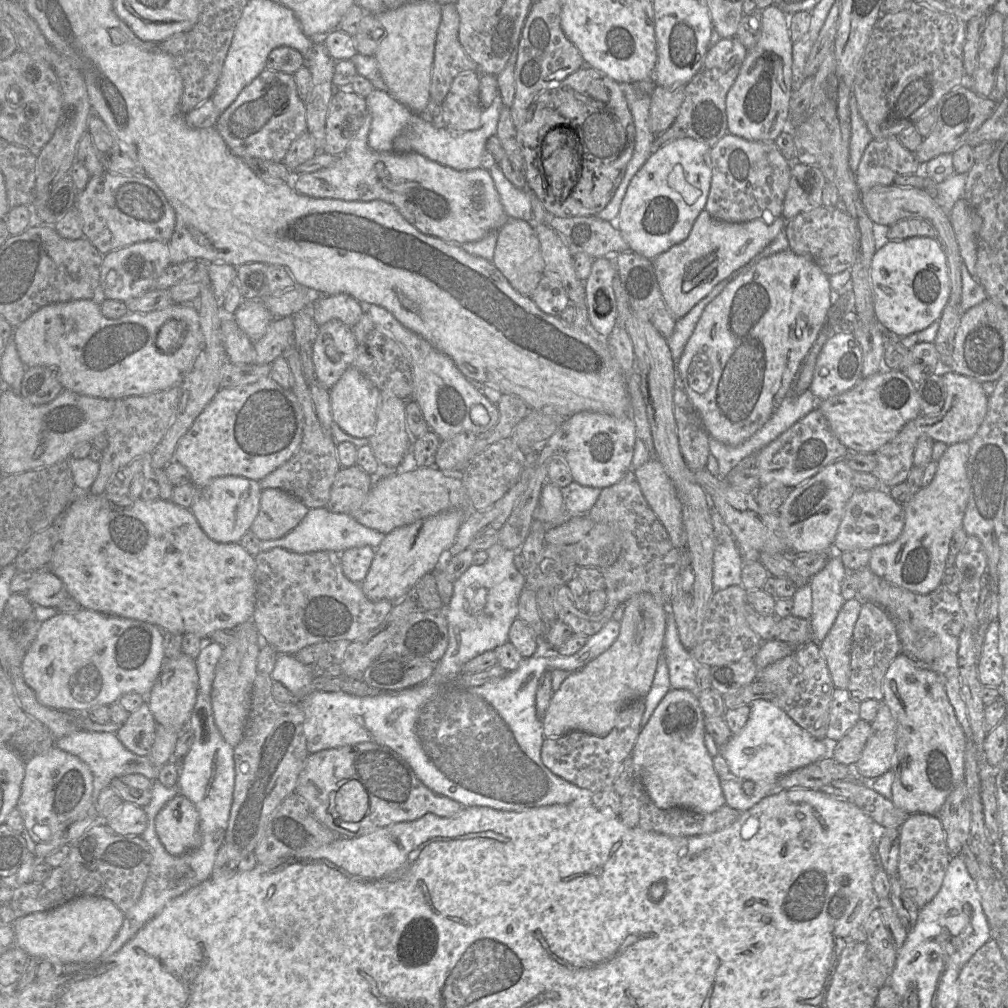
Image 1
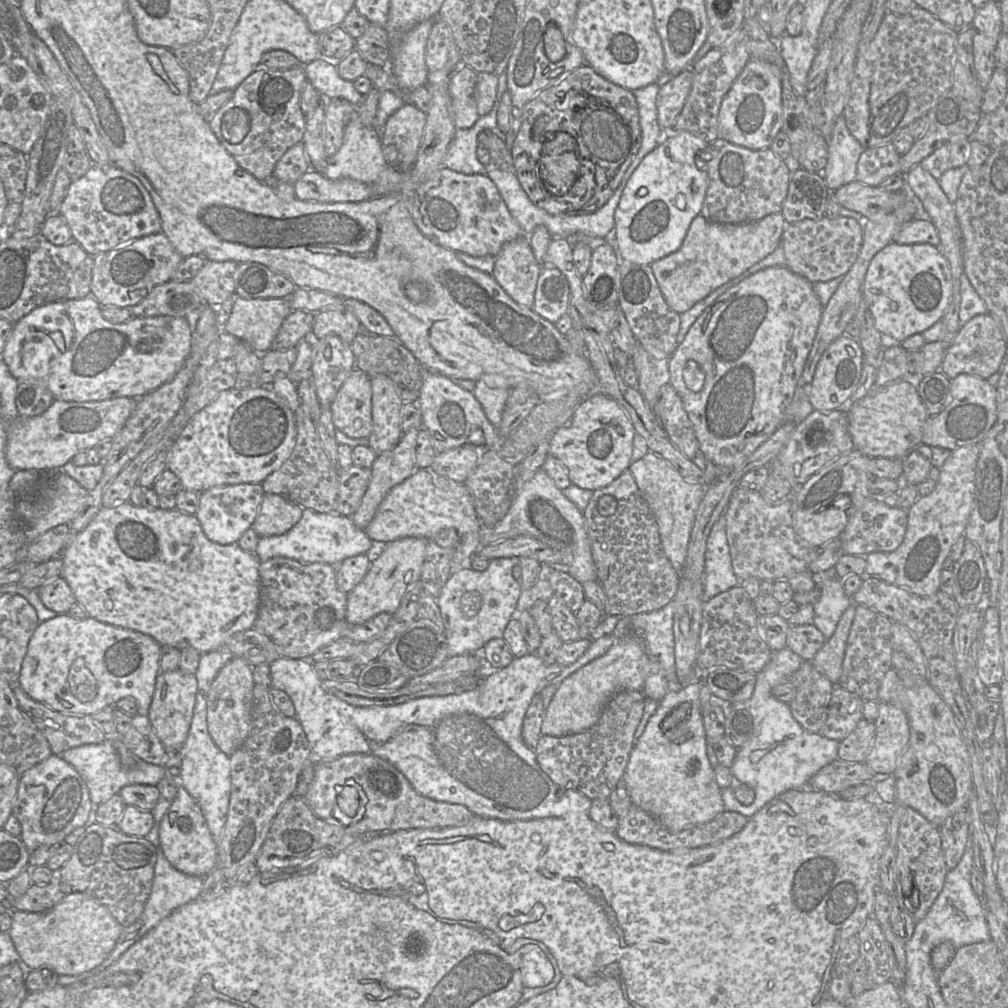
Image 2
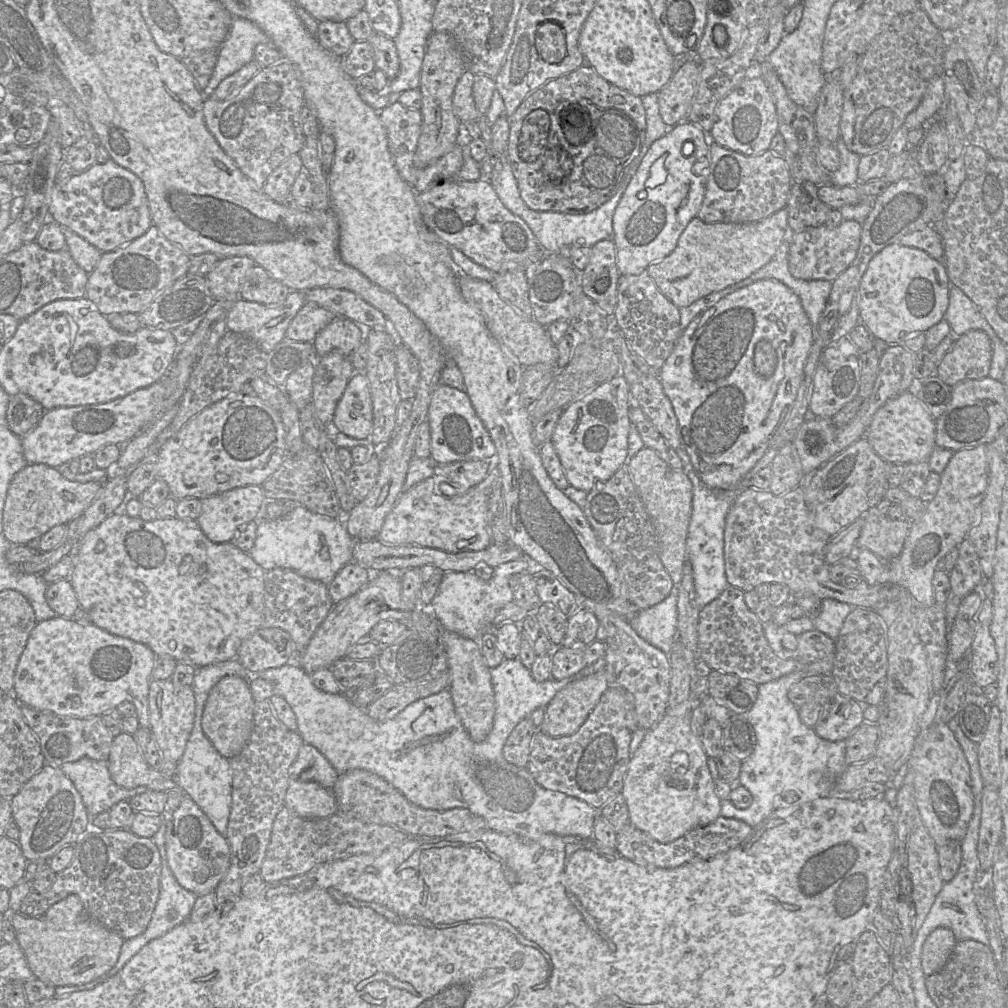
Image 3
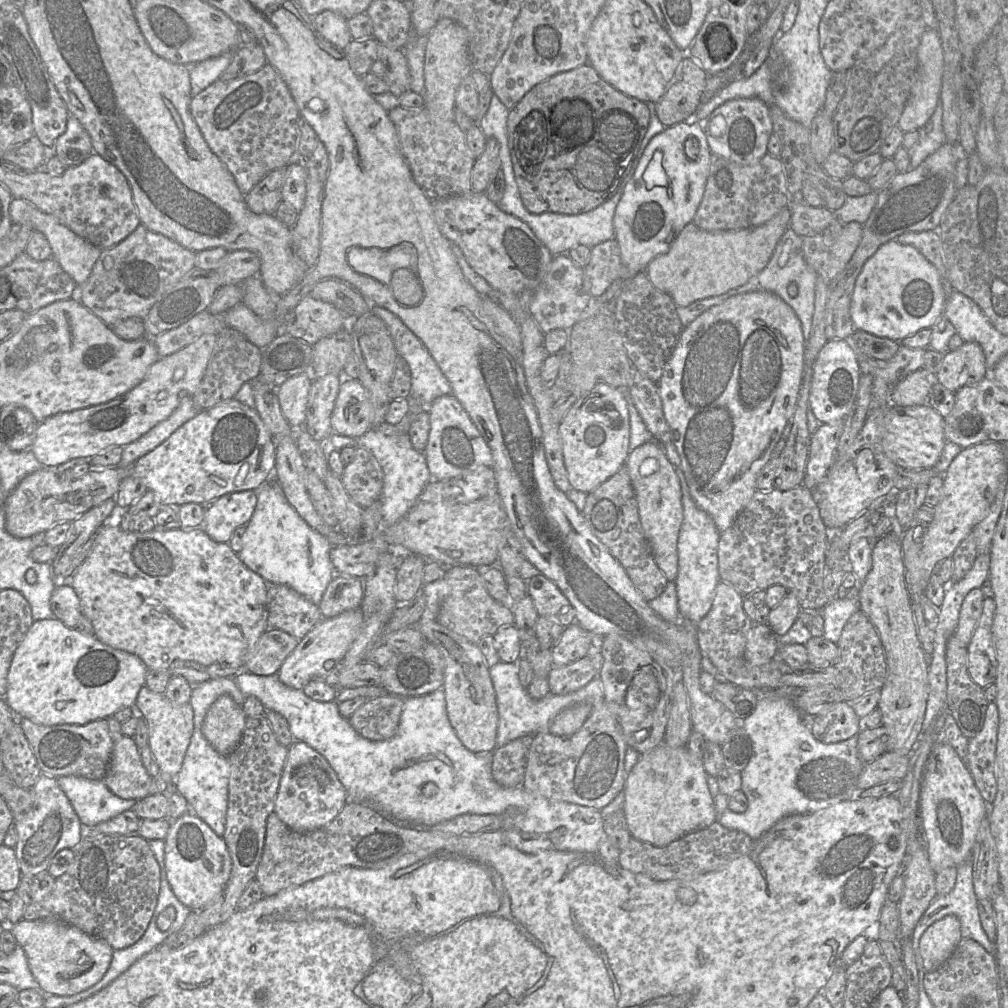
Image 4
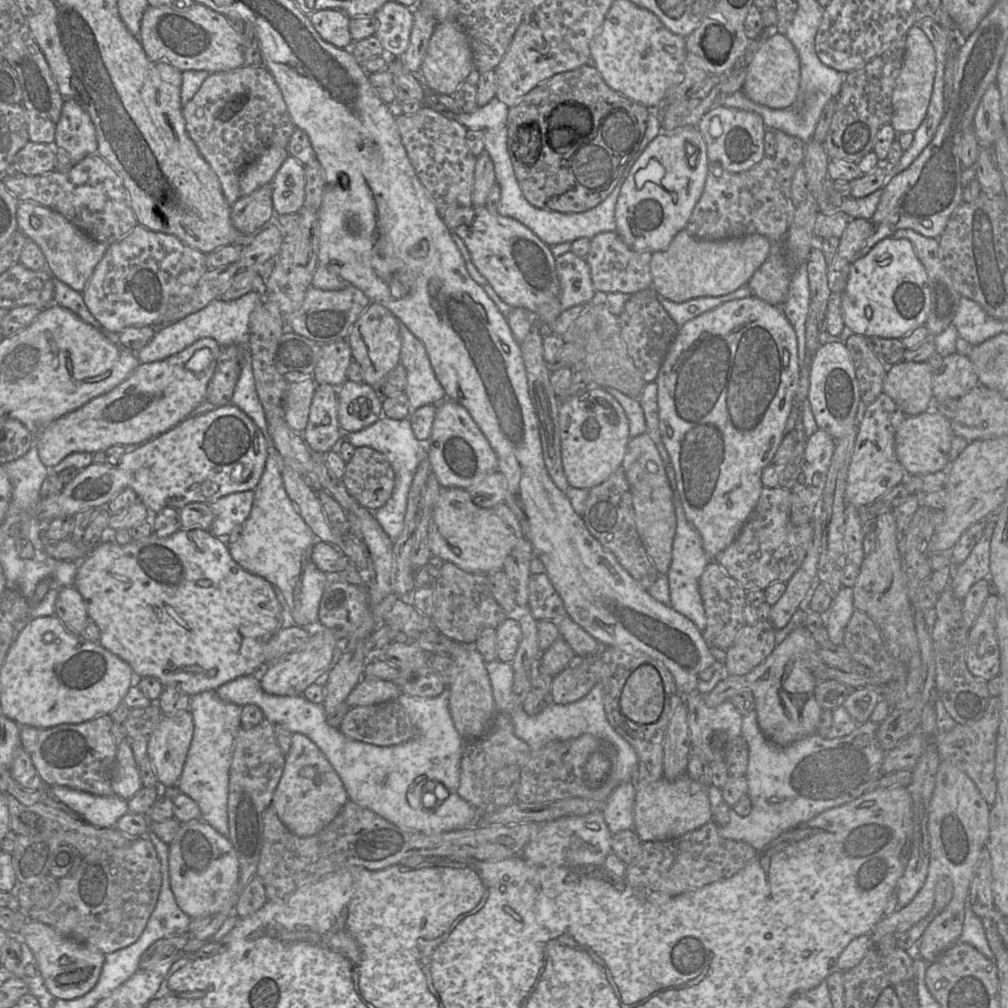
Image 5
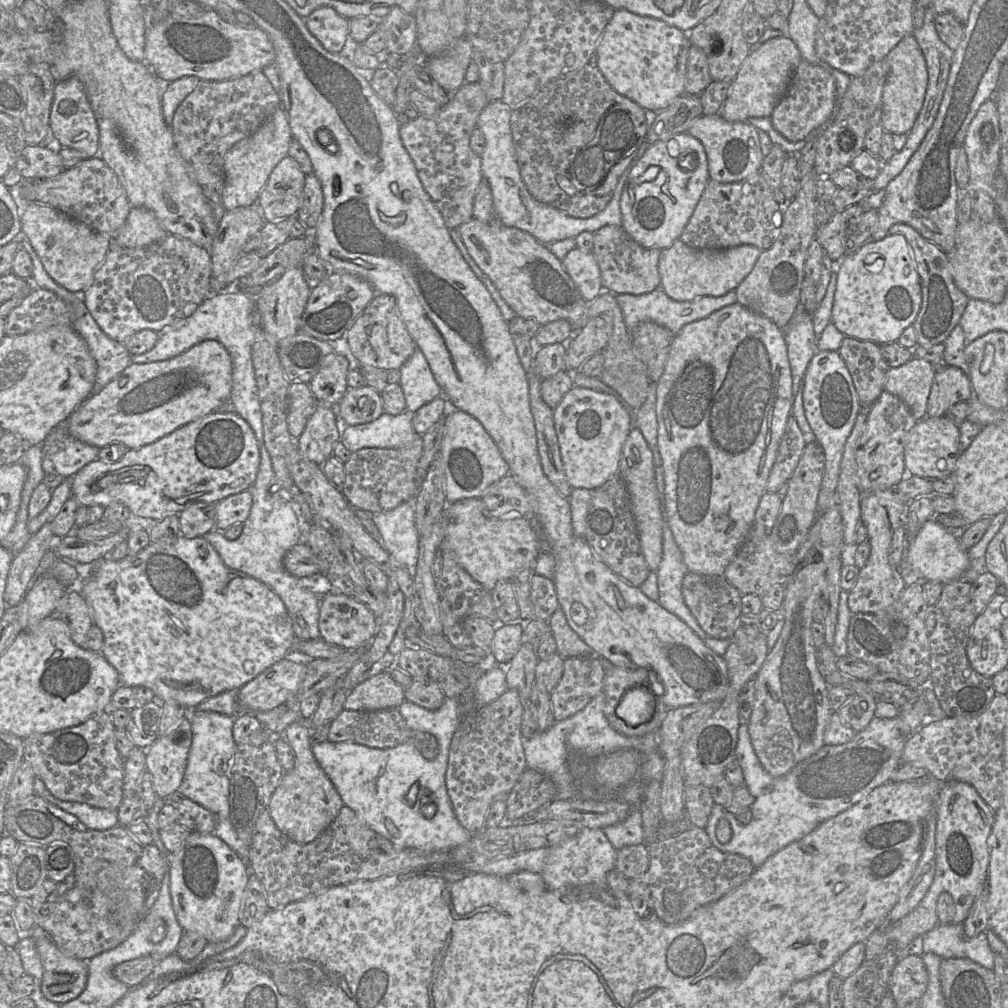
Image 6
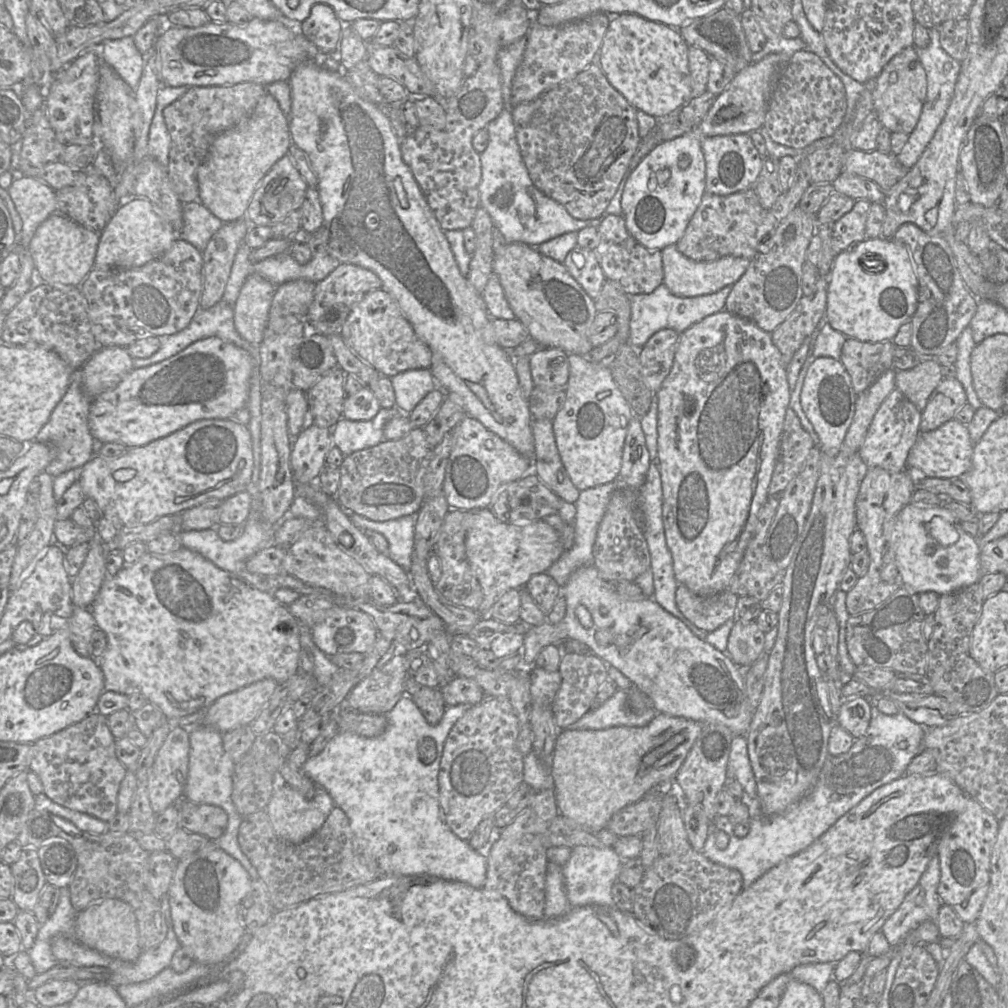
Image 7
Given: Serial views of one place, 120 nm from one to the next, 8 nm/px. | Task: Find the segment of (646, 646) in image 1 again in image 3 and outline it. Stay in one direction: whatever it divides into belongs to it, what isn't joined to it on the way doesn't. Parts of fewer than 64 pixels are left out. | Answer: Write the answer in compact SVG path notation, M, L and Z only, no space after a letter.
M606 670L568 684L545 708L539 730L551 737L574 734L608 688Z

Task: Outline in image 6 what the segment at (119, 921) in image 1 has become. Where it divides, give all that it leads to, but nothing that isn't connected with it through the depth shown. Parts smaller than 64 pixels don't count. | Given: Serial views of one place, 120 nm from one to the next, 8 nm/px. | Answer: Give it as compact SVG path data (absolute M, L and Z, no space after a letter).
M38 926L29 934L35 942L43 966L41 991L45 998L57 1004L77 998L87 984L87 961L65 955Z

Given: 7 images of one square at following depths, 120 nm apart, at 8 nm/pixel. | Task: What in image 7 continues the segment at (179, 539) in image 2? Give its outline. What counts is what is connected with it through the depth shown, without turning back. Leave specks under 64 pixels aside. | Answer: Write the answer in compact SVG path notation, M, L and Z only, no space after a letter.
M181 545L165 555L154 555L146 552L138 561L125 565L115 576L107 577L100 592L89 608L96 621L97 628L105 632L107 647L103 656L97 660L104 675L104 690L121 693L127 696L141 693L148 702L156 705L167 720L178 720L199 710L205 710L218 698L257 681L271 678L278 685L288 682L299 672L300 641L299 622L272 594L263 592L248 583L242 577L222 570L200 553Z

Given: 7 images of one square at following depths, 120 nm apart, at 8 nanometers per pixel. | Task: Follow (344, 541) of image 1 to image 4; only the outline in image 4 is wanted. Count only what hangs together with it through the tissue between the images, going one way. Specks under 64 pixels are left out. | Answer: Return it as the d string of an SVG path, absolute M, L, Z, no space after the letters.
M271 477L257 490L257 504L252 517L246 524L242 549L238 553L243 564L259 574L267 583L286 585L318 605L336 571L330 560L333 546L329 540L311 528L288 502L279 482Z

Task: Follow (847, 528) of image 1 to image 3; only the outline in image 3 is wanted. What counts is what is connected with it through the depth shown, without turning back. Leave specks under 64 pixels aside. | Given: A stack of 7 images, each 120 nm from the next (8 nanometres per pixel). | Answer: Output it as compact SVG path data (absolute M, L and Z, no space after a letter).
M876 506L865 512L863 526L856 541L857 549L867 549L883 561L897 558L910 529L909 520L892 520L880 514Z

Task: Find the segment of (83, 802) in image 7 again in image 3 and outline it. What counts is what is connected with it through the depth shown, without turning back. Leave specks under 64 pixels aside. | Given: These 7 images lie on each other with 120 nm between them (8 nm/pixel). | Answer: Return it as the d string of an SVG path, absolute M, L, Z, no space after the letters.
M21 705L21 710L26 724L38 739L46 764L60 768L64 763L75 762L85 757L95 761L108 761L113 736L101 716L85 719L65 717L27 705Z

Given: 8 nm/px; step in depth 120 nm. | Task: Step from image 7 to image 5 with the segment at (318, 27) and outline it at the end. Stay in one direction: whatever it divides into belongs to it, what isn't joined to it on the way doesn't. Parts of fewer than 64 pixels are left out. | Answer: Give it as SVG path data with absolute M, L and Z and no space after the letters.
M337 9L319 10L310 17L322 39L341 49L350 49L353 43L349 30L350 19Z

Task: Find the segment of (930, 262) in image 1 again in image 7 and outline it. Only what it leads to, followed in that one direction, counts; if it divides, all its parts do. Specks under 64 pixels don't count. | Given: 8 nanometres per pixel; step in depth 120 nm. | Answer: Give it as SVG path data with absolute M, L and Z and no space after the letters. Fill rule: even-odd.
M866 238L835 256L828 280L825 315L832 328L846 337L871 343L892 341L900 326L906 321L911 321L917 303L918 280L910 251L906 245L897 243L892 238ZM866 255L879 256L884 263L883 268L881 270L871 268L866 264Z

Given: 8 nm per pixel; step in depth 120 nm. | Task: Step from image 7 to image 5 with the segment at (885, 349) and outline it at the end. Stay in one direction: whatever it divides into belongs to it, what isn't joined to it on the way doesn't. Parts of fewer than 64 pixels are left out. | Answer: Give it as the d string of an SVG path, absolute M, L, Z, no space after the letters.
M850 334L845 345L855 368L861 405L869 405L883 392L885 366L868 345L867 337Z

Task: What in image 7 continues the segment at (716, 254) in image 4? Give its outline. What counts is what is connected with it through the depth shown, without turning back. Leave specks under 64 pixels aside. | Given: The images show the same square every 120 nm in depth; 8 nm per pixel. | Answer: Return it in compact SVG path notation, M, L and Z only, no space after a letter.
M669 245L661 251L663 283L673 294L681 297L710 294L733 285L745 273L751 261L735 256L724 256L713 261L695 261L683 255L676 245Z

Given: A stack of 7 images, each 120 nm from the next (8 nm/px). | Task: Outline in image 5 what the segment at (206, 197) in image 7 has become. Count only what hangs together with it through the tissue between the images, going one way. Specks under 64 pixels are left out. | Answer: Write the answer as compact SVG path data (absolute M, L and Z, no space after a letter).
M273 145L249 163L242 171L239 181L241 196L248 196L263 186L271 185L288 156L287 147Z

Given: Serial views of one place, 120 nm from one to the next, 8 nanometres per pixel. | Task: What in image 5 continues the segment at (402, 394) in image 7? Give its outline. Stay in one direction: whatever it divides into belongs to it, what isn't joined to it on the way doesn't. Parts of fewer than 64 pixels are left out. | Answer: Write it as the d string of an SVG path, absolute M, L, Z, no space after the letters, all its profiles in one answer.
M400 322L399 327L402 342L400 364L407 371L404 393L411 410L429 404L438 405L446 399L446 393L436 378L426 348L403 323Z

